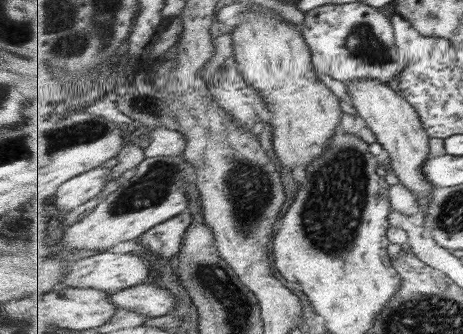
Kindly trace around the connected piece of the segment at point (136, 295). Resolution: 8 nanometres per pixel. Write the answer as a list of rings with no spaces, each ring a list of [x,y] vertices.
[[[151,284],[115,291],[111,293],[111,299],[120,309],[128,309],[149,318],[167,315],[177,307],[177,299],[171,291]]]

